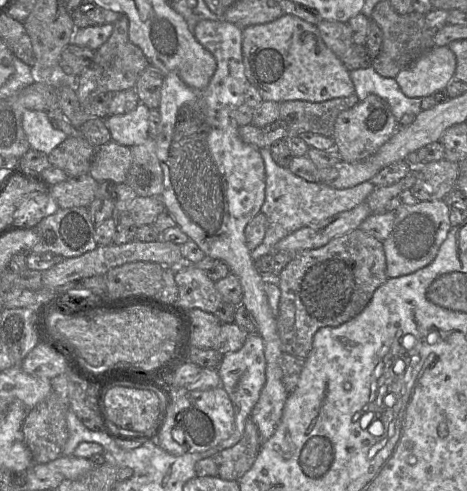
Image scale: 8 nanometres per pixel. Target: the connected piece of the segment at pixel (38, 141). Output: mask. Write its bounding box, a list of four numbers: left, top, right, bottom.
[22,110,68,155]

